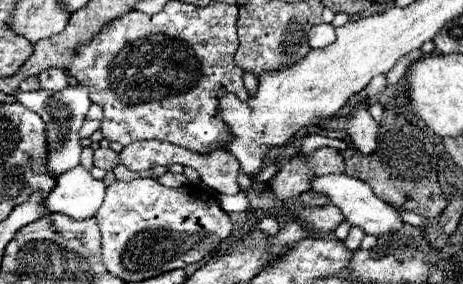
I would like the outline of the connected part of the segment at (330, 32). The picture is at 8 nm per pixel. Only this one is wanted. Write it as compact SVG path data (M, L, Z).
M318 24L312 26L308 32L310 48L324 48L334 42L334 26L332 24Z

